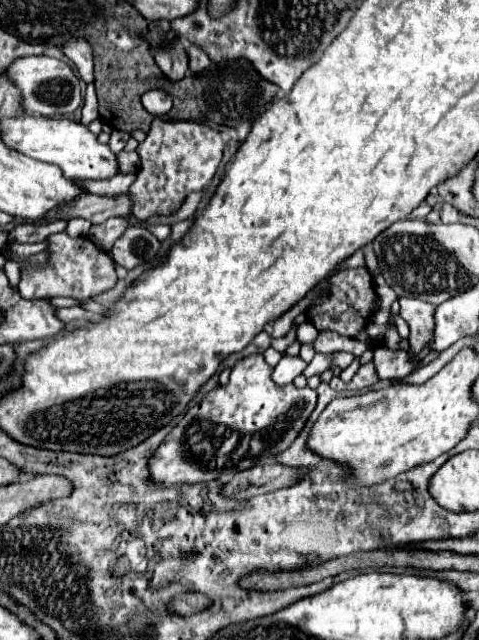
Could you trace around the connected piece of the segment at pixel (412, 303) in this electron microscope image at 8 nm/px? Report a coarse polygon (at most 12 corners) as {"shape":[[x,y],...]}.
{"shape":[[399,299],[399,317],[409,325],[409,345],[419,353],[431,339],[435,307]]}

